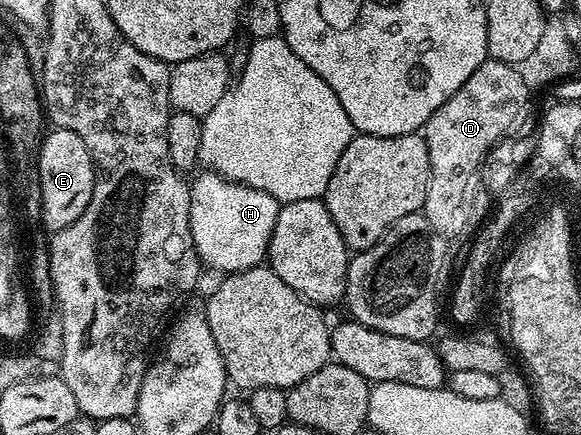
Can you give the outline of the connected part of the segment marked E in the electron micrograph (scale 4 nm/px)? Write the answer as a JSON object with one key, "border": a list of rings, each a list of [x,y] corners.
{"border":[[[52,128],[42,138],[39,147],[38,169],[41,179],[41,199],[39,212],[41,225],[47,231],[69,227],[89,207],[89,199],[95,186],[95,165],[91,162],[85,143],[81,143],[81,135],[73,135],[73,131]]]}

